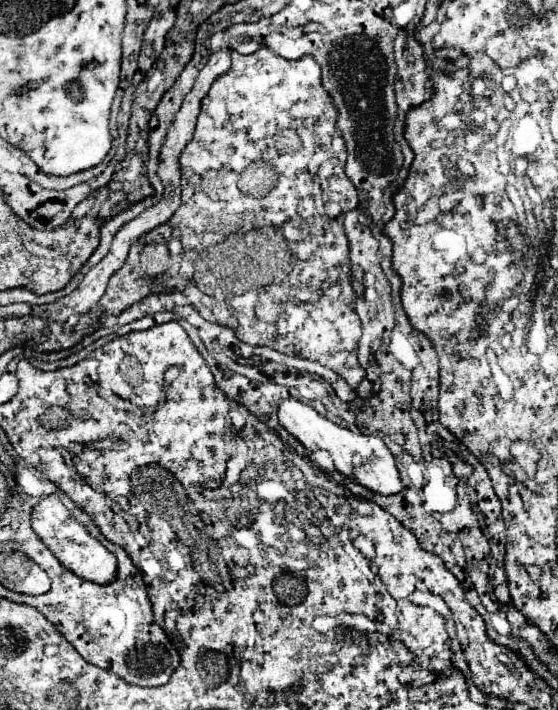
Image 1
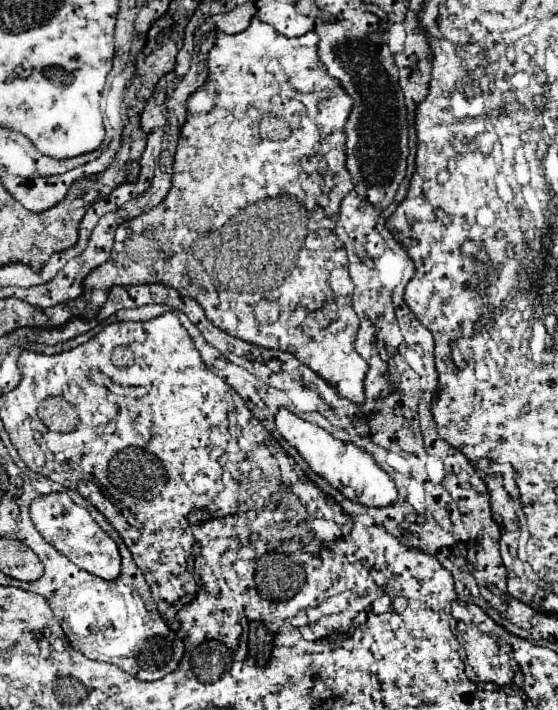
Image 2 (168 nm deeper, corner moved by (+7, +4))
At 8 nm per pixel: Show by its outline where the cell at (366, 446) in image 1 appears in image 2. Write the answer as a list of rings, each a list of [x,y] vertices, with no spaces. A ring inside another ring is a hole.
[[[281,407],[275,415],[275,427],[277,431],[293,445],[303,459],[309,463],[309,467],[325,477],[333,487],[337,487],[345,497],[355,499],[359,503],[365,503],[369,507],[385,507],[391,505],[397,499],[397,489],[393,479],[387,471],[383,471],[375,457],[367,453],[363,447],[357,447],[355,443],[345,443],[341,439],[335,439],[331,433],[327,433],[323,427],[301,419],[299,415],[291,413],[289,409]]]

